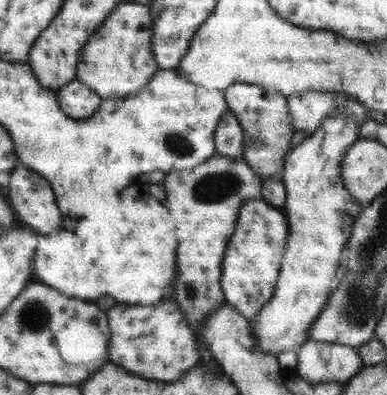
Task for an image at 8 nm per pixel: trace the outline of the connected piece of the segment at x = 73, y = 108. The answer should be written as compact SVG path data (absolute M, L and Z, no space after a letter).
M78 80L67 83L56 92L61 111L73 119L90 118L102 103L102 99Z

